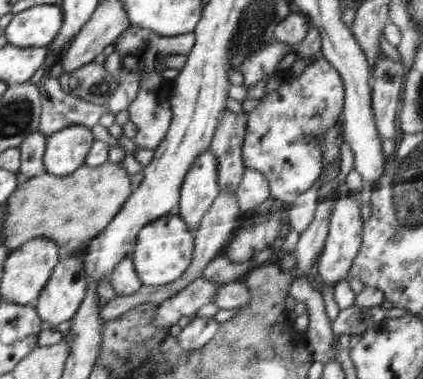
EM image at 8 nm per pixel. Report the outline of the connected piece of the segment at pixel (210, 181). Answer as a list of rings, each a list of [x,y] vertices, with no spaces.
[[[208,149],[195,158],[192,168],[185,176],[180,190],[179,207],[175,214],[196,234],[200,221],[219,193],[217,160]]]

